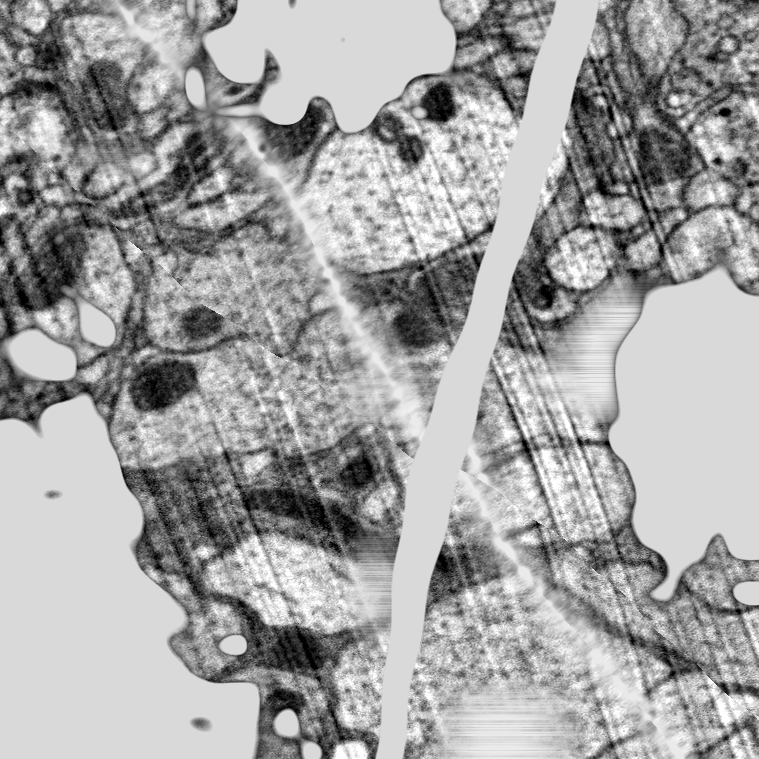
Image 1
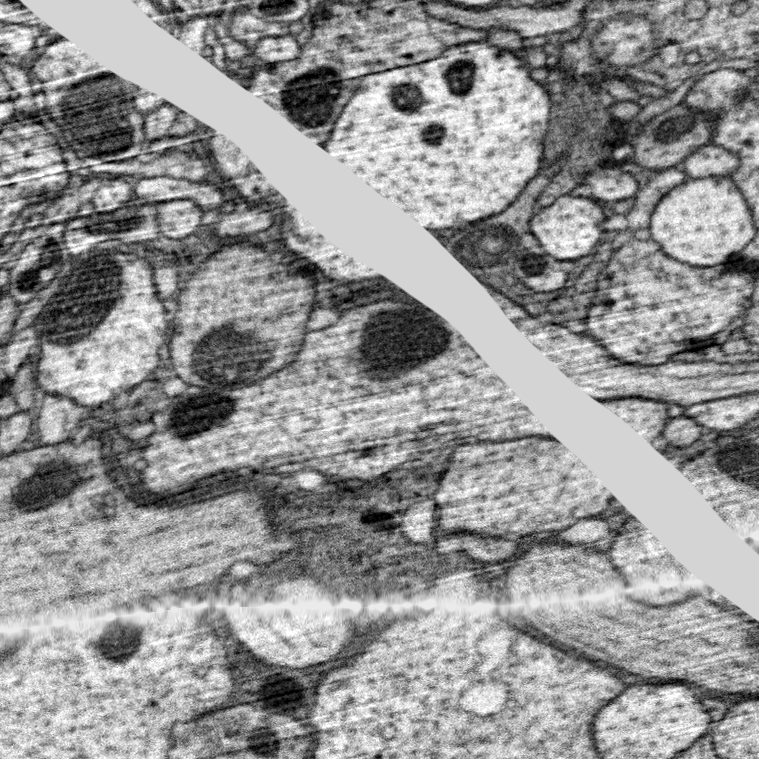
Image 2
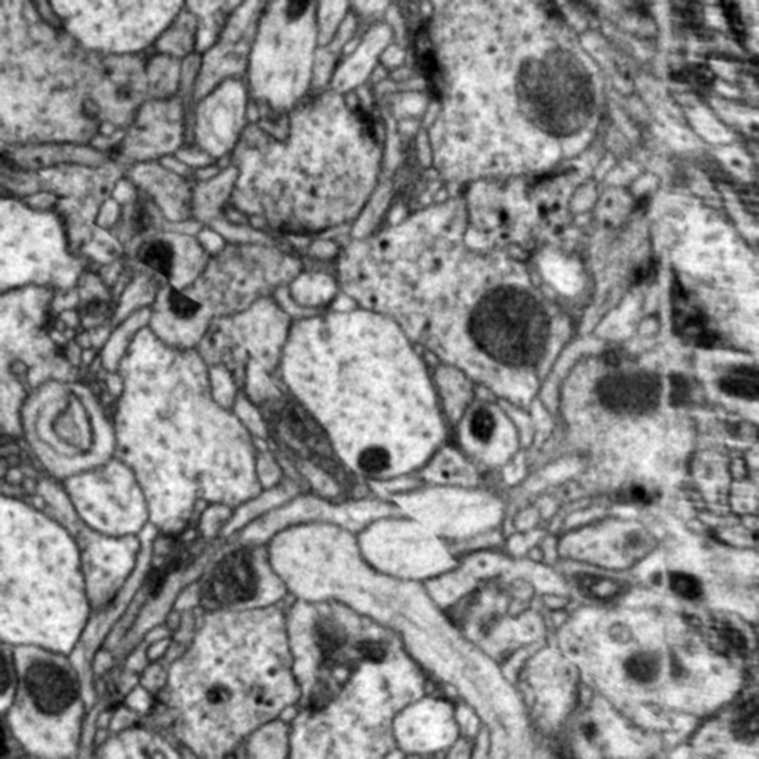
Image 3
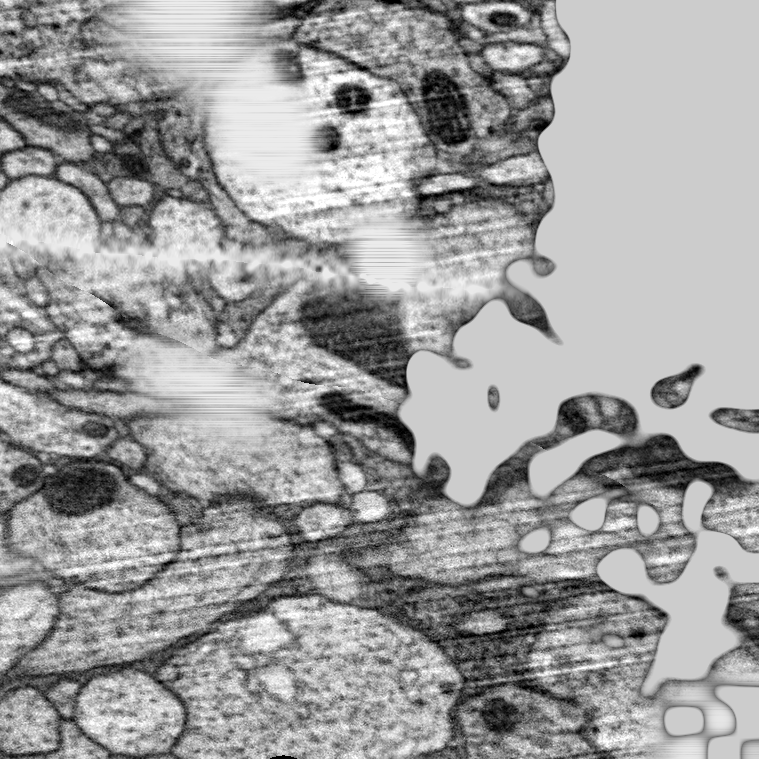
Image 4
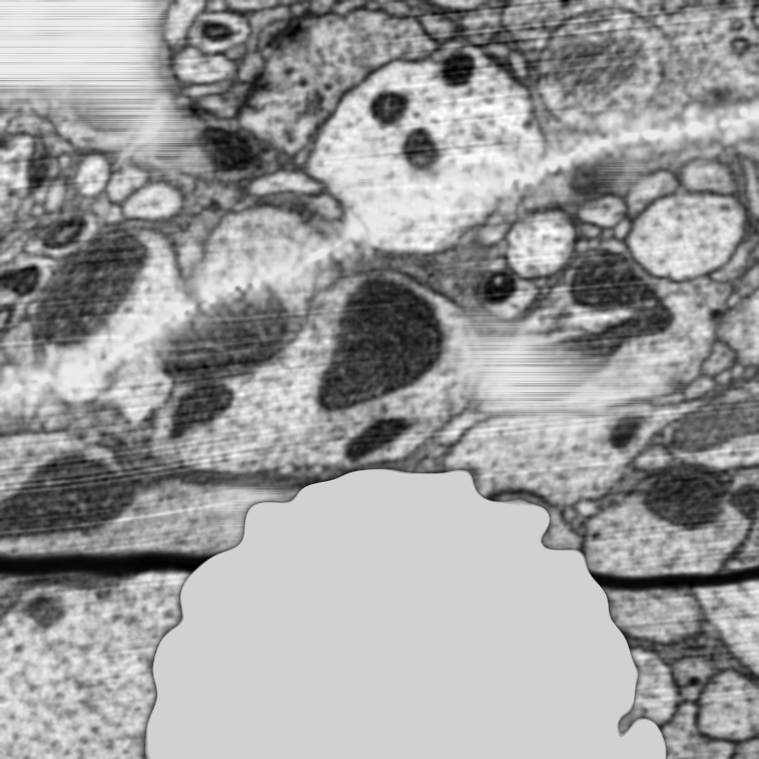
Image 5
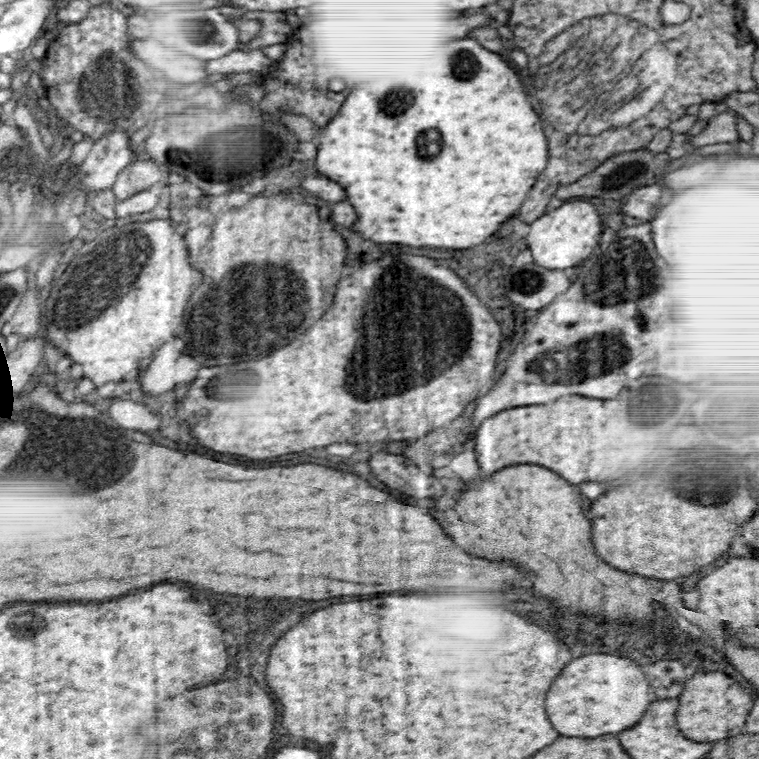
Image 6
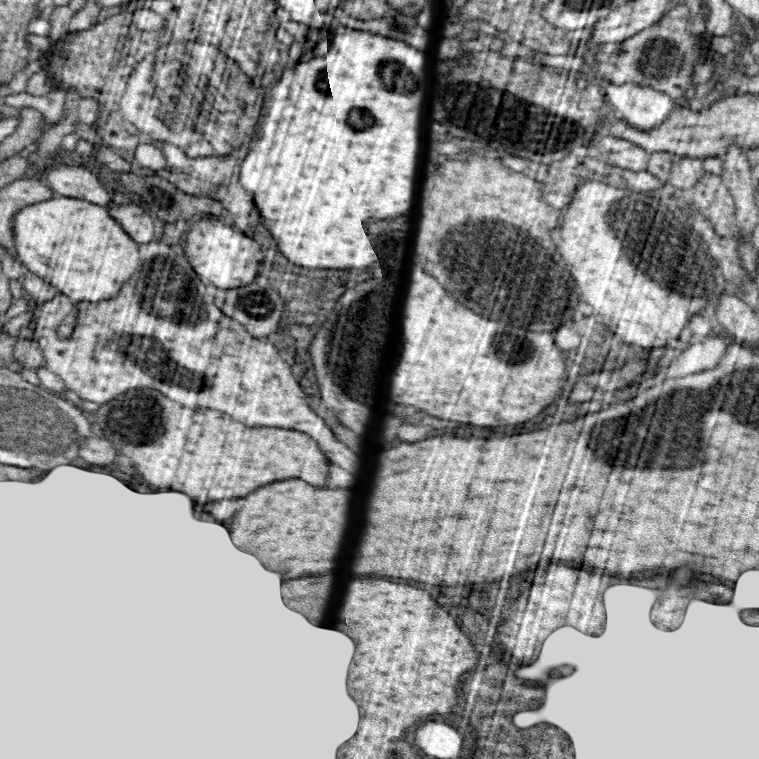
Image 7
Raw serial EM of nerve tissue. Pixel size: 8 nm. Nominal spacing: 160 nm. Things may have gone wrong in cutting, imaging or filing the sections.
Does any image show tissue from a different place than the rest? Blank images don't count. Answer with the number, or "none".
3

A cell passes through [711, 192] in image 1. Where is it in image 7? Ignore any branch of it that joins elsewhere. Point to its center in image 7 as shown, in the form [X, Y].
[21, 194]

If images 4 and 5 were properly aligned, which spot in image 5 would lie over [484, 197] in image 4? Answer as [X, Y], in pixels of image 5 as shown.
[259, 210]

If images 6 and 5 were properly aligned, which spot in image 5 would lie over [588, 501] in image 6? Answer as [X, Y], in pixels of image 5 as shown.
[564, 519]

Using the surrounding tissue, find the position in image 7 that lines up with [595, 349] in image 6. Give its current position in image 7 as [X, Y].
[196, 370]

